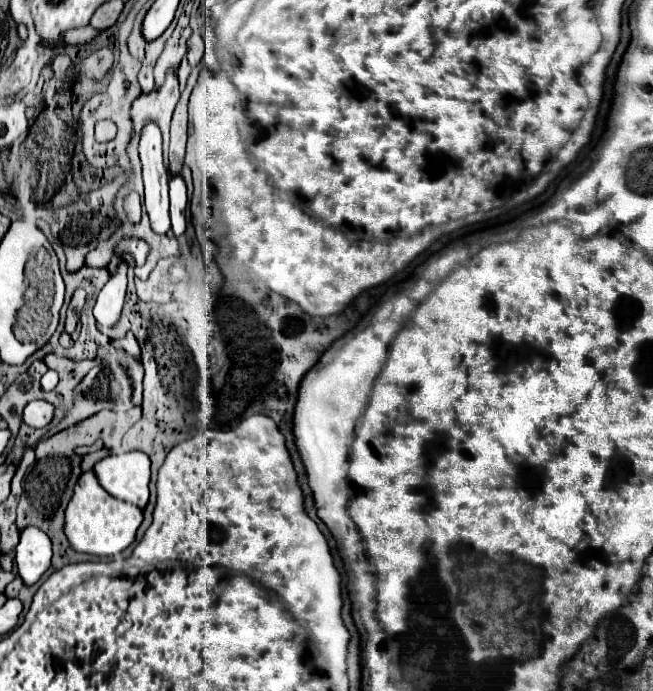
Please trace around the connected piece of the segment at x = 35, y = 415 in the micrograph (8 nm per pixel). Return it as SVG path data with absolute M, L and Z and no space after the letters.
M31 401L23 409L23 423L29 427L45 427L53 419L53 405L47 401Z

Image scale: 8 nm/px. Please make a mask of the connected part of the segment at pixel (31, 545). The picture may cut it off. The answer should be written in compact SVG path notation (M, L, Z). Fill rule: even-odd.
M37 527L23 529L19 545L15 547L15 563L19 577L23 579L25 585L37 583L51 565L49 537Z

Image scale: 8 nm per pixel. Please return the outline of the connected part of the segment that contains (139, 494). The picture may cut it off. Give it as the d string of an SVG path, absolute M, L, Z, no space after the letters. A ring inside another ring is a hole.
M131 451L101 459L93 473L97 473L99 483L111 497L143 509L149 501L149 467L151 463L145 453Z

